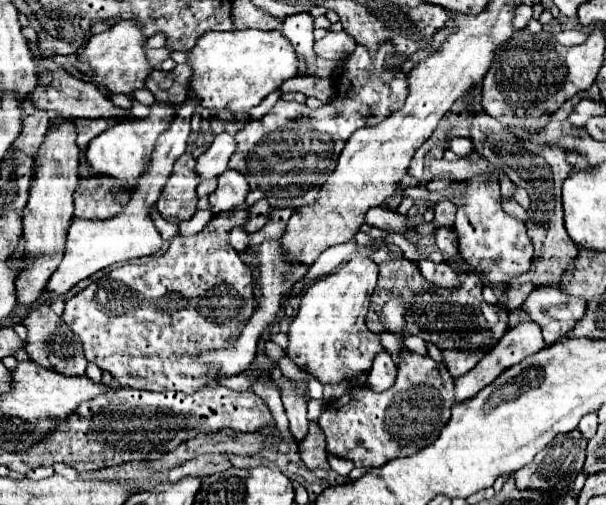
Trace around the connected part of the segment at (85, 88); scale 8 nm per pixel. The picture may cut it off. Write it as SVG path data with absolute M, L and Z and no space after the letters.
M36 57L36 65L46 65L52 69L52 83L48 87L36 87L28 97L34 101L34 105L38 109L48 109L54 111L56 115L60 115L60 119L70 121L74 117L84 117L84 119L132 119L132 113L126 109L116 107L108 95L100 93L96 85L86 83L74 75L68 75L66 71L62 71L52 59L44 59L44 57Z

